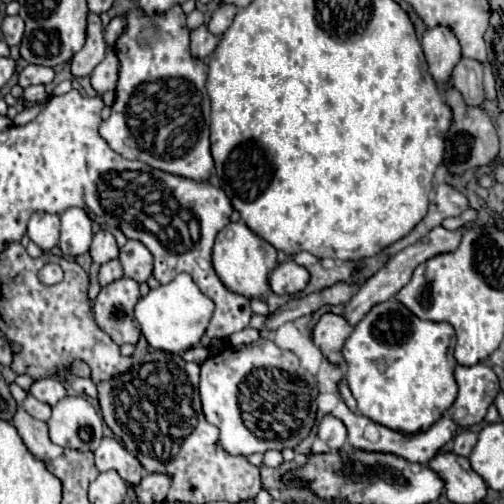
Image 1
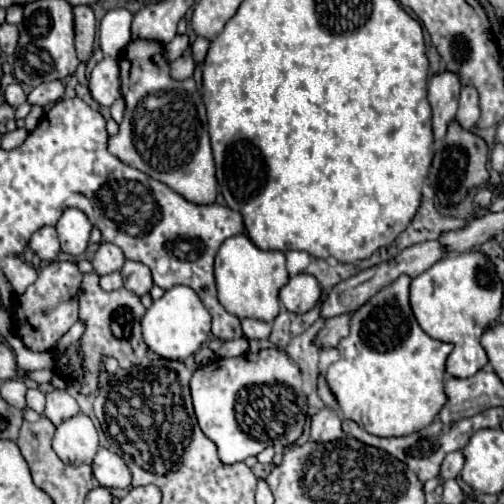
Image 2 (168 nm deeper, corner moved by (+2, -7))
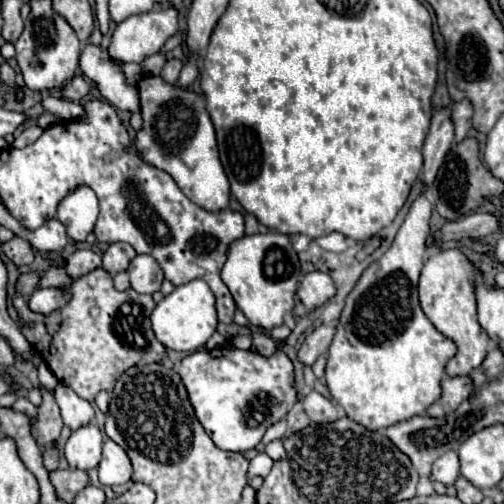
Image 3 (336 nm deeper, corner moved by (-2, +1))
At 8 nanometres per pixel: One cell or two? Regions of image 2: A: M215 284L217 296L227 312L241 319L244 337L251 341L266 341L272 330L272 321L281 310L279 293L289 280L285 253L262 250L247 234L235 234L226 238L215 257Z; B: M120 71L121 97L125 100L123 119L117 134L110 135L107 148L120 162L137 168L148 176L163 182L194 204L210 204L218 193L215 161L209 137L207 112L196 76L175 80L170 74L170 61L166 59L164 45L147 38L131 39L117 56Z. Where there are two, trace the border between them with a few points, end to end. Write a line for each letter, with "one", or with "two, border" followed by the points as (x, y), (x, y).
A: two, border (241, 319), (243, 317), (250, 317), (271, 323)
B: one

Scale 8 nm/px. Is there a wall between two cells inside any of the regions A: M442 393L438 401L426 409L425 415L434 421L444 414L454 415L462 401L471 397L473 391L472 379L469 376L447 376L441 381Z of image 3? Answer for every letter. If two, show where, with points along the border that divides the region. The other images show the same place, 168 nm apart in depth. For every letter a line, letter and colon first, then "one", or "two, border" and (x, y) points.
A: one

